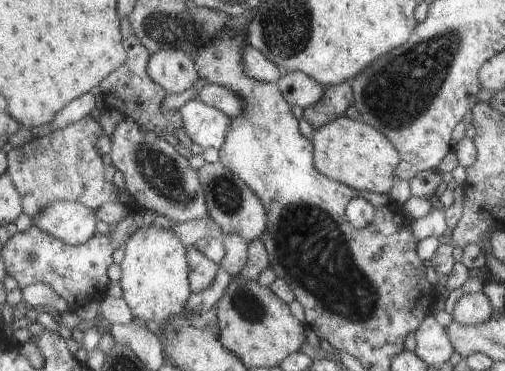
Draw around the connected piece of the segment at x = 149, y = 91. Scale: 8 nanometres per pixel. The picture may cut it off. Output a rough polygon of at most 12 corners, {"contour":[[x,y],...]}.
{"contour":[[121,22],[128,60],[101,81],[100,105],[146,131],[182,129],[148,74],[151,52]]}

